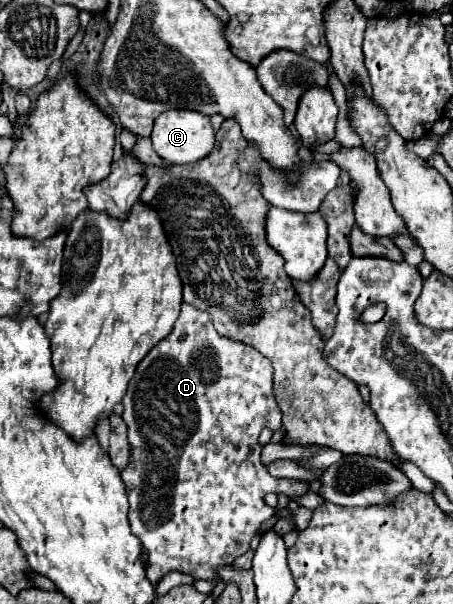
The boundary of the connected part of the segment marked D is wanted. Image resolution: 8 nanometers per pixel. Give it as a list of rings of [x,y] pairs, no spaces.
[[[182,303],[182,313],[174,325],[174,329],[170,331],[168,337],[164,337],[136,367],[136,373],[128,385],[128,391],[122,399],[124,405],[124,415],[122,419],[128,425],[128,441],[130,441],[130,465],[122,471],[122,479],[126,485],[126,493],[128,493],[128,501],[130,501],[130,511],[128,511],[128,521],[132,527],[132,533],[142,541],[142,545],[148,551],[148,563],[146,563],[146,575],[150,579],[152,585],[156,585],[160,581],[162,575],[170,573],[170,571],[180,571],[186,575],[192,575],[194,579],[206,579],[212,583],[218,583],[218,571],[224,565],[232,565],[234,559],[238,559],[240,555],[244,555],[250,549],[250,541],[252,537],[258,533],[258,529],[274,515],[274,509],[268,507],[264,503],[264,495],[276,491],[276,494],[283,493],[289,497],[299,496],[308,489],[310,485],[304,481],[292,481],[292,479],[276,479],[268,473],[268,469],[260,463],[260,451],[262,445],[258,443],[258,433],[264,427],[270,429],[282,429],[282,413],[276,405],[274,393],[272,393],[272,363],[258,353],[254,347],[228,339],[224,335],[220,335],[214,325],[212,319],[206,311],[200,311],[198,307],[192,307],[190,303]]]

